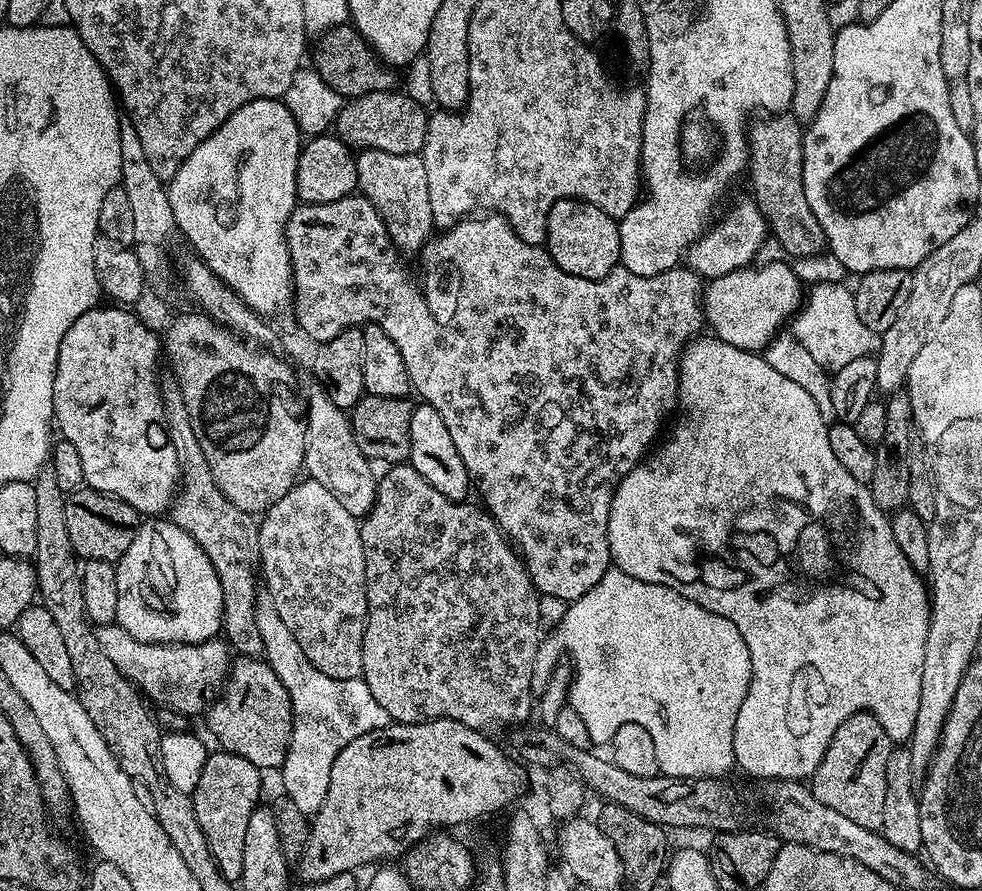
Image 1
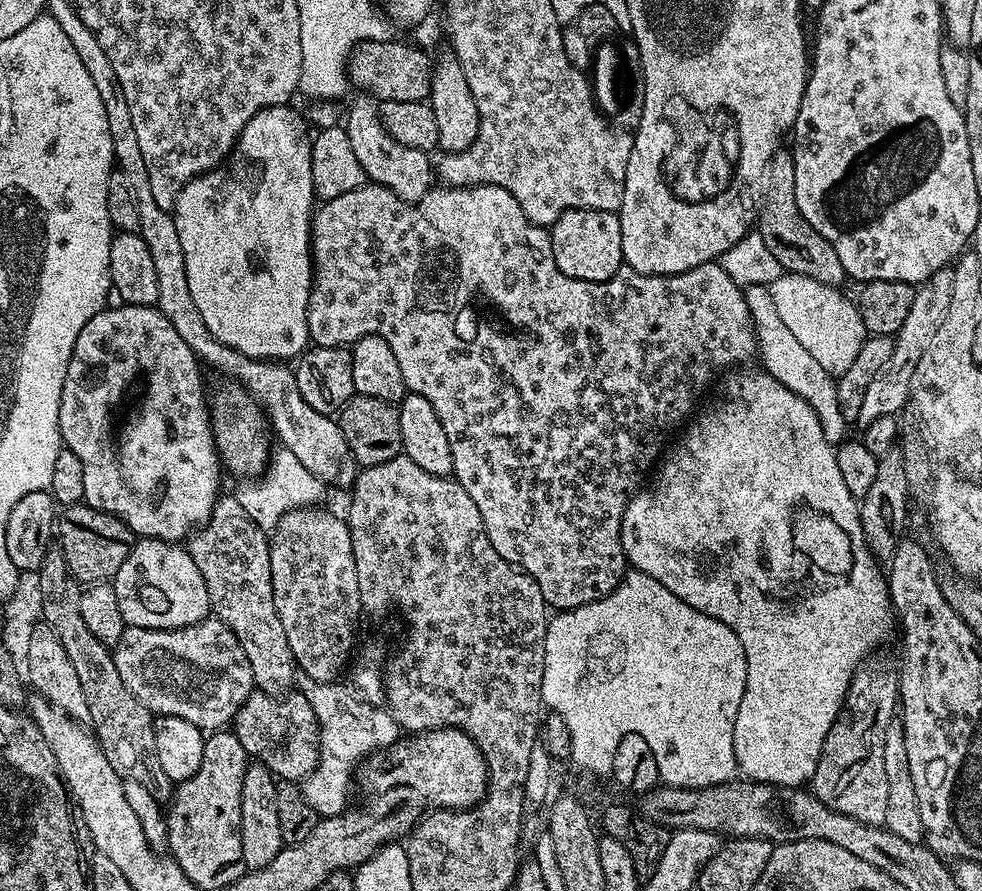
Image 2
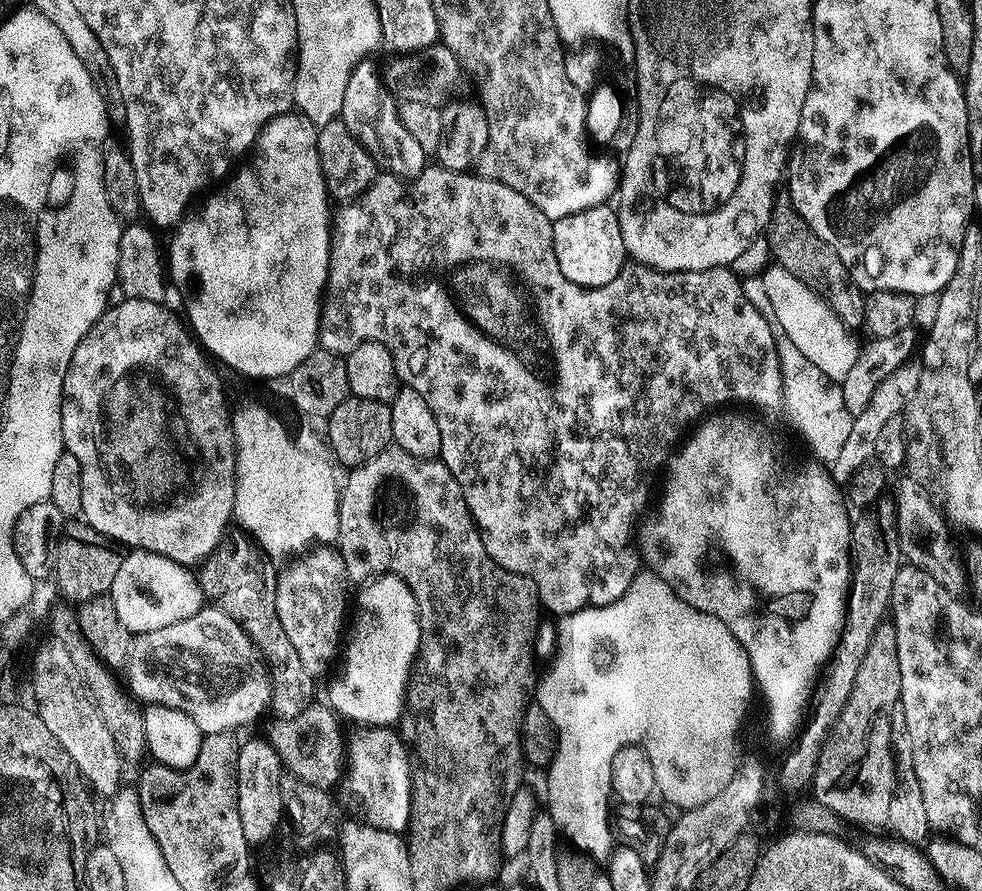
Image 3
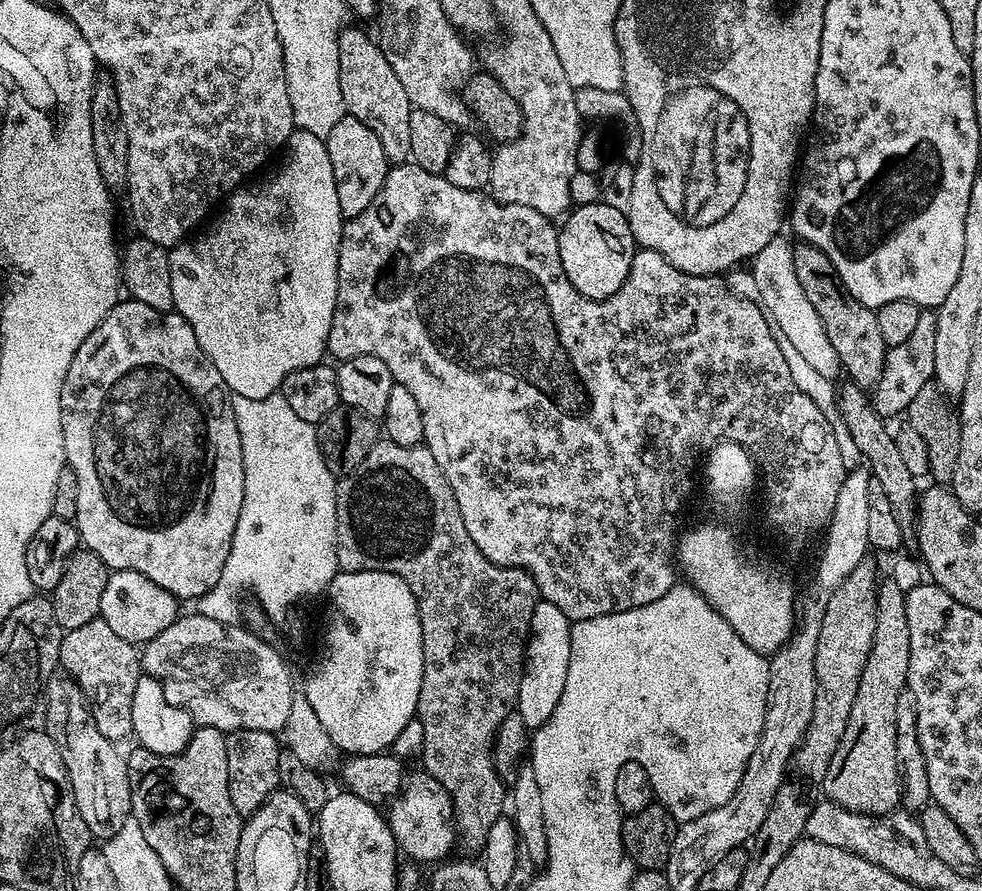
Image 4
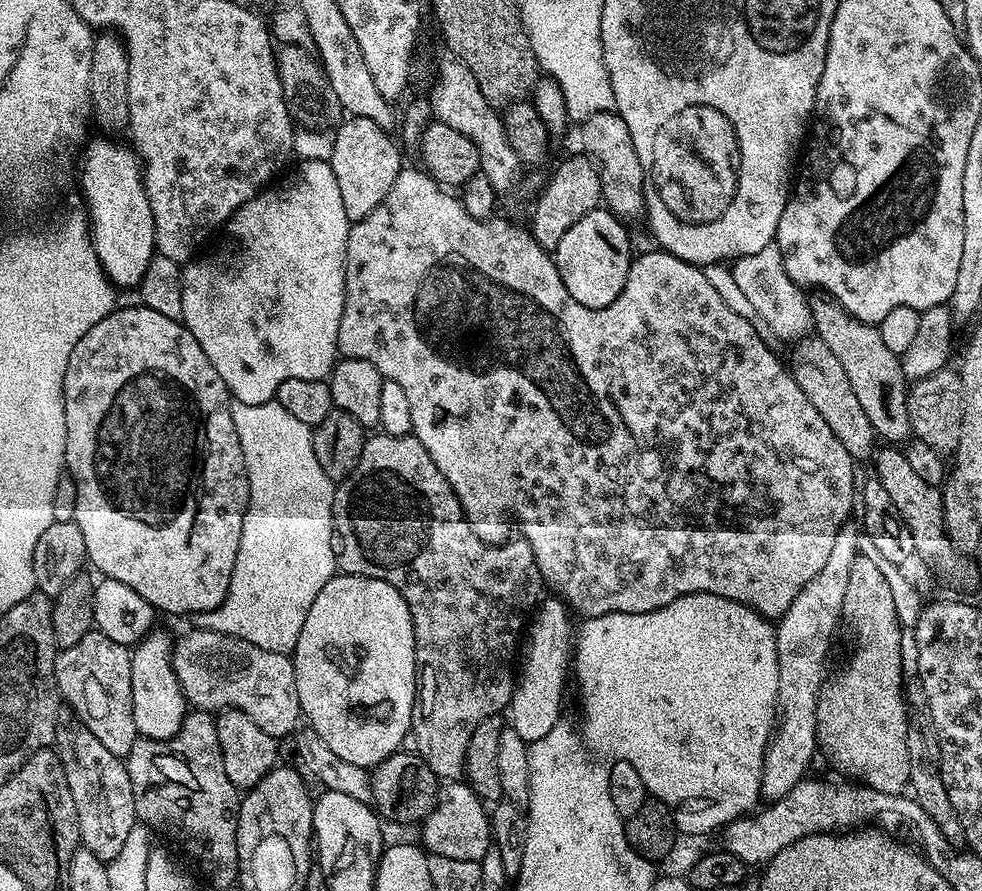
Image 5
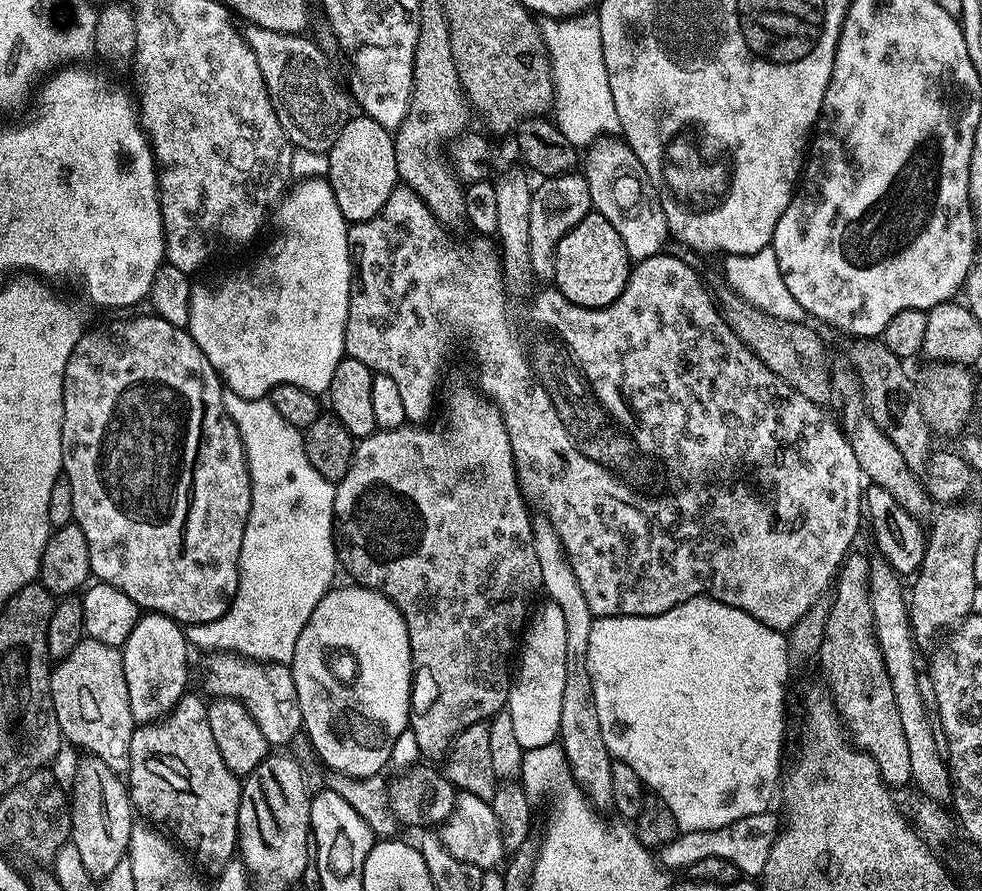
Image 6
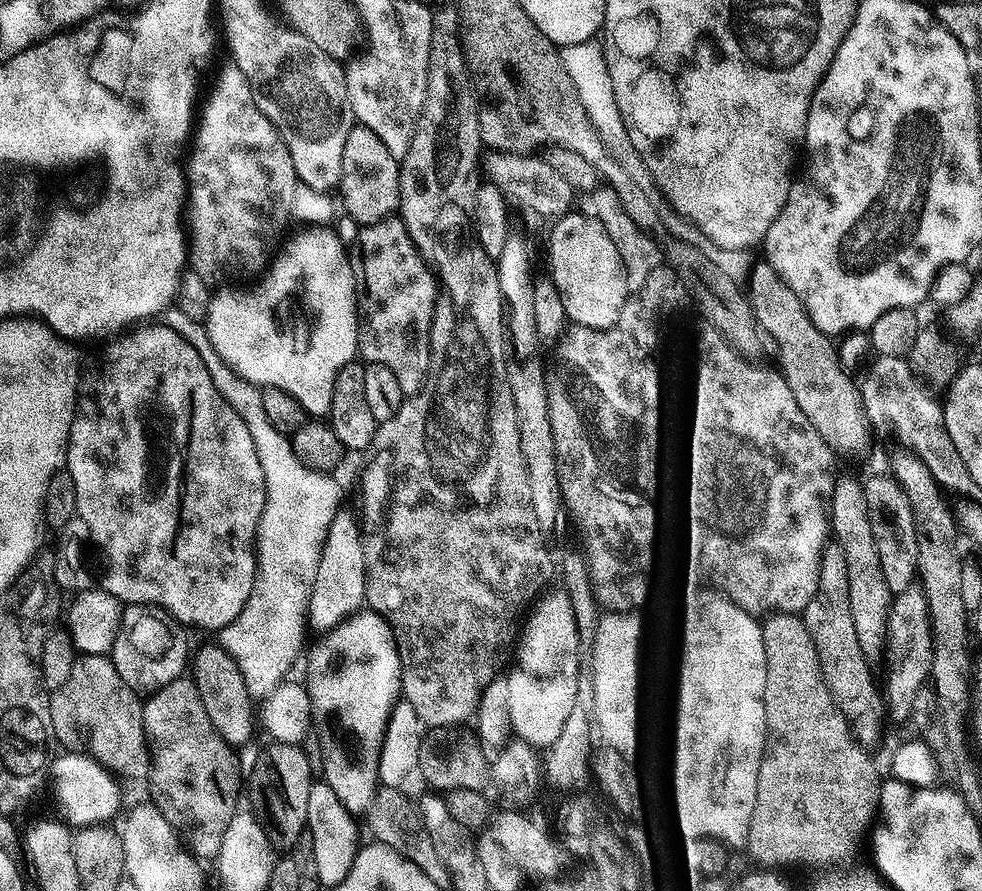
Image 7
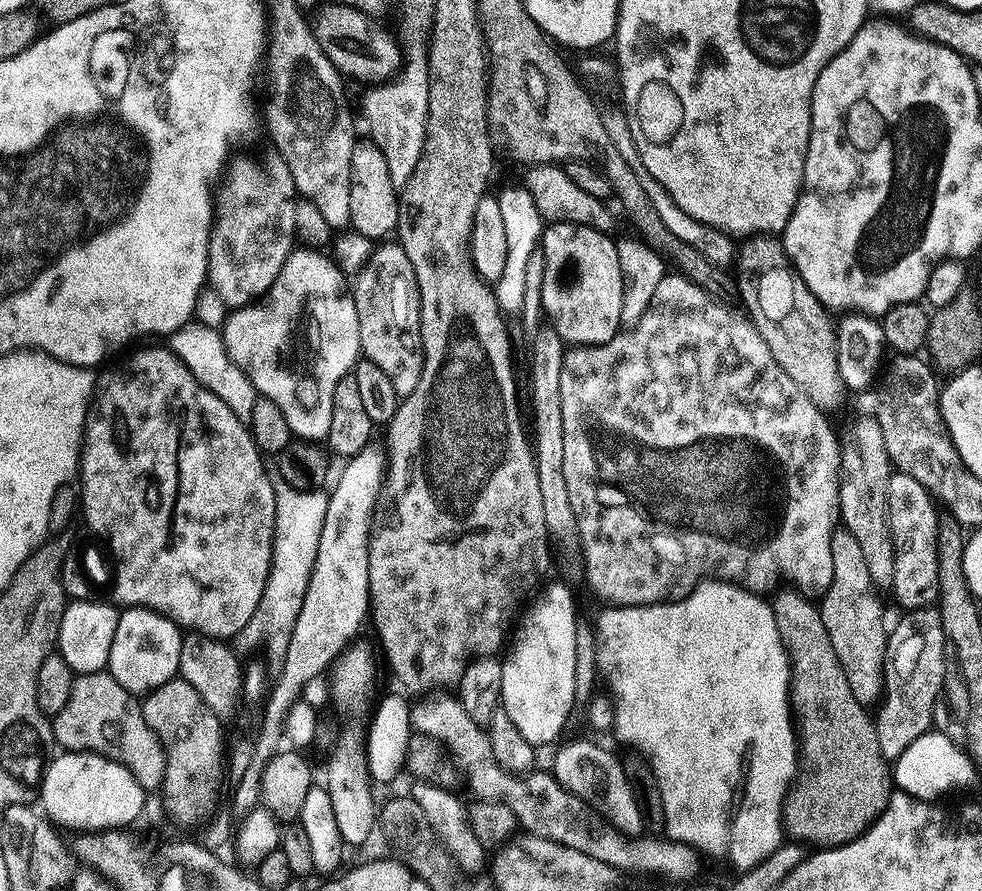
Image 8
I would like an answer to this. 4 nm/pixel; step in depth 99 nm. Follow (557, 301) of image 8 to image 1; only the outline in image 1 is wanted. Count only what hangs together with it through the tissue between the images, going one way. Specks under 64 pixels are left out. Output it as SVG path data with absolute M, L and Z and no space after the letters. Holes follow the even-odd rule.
M559 200L554 202L548 215L546 247L552 261L566 274L587 280L602 280L620 264L620 226L613 217L590 202Z

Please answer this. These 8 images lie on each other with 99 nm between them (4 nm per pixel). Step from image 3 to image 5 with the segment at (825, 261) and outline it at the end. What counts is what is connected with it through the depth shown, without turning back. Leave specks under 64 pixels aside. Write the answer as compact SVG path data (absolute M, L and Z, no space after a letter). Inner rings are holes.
M827 294L816 295L808 301L809 310L812 311L811 327L819 340L830 346L834 358L842 362L842 370L846 370L846 378L850 378L850 386L854 389L862 410L866 410L866 418L870 418L872 429L881 441L907 441L913 435L908 413L910 384L904 379L900 357L886 347L886 342L882 342L882 334L877 325L854 318Z

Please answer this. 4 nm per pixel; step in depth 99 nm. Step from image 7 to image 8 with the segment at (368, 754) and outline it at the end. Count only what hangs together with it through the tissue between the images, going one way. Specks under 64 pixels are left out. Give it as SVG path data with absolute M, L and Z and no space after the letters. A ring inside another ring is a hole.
M352 642L336 657L330 668L332 676L332 704L336 707L338 715L344 719L344 725L340 728L340 737L336 740L336 745L332 748L332 757L328 760L328 781L326 787L330 794L330 802L334 802L334 819L338 821L338 830L342 834L345 845L364 844L371 838L372 832L378 828L378 800L372 797L374 781L370 777L367 764L366 741L366 721L370 716L370 705L372 700L372 683L376 680L376 660L372 657L372 652L364 644Z

